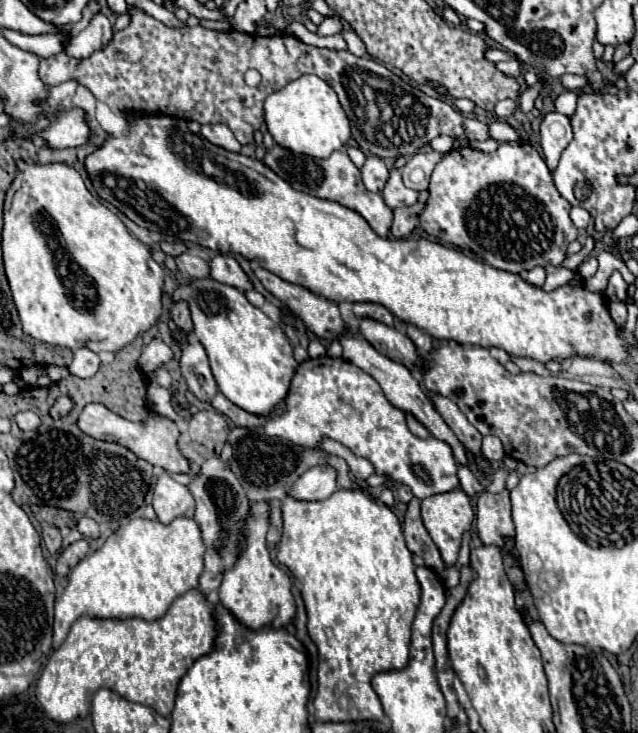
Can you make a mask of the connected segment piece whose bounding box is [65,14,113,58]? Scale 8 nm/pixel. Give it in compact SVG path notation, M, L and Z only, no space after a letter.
M95 14L89 26L67 42L65 52L73 58L89 58L95 50L103 48L111 40L111 36L113 36L113 26L107 20L107 16Z

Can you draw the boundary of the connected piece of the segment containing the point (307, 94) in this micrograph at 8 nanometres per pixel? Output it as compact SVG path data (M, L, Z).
M301 76L265 98L265 124L275 144L313 158L327 158L351 138L349 120L333 88L319 76Z

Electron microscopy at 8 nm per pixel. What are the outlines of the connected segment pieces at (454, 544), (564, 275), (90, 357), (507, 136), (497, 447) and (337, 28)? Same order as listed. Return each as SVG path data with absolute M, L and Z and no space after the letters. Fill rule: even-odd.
M461 488L421 500L421 516L447 568L457 564L461 536L471 528L473 508Z
M551 268L551 270L547 270L547 280L543 284L543 290L545 292L553 292L559 286L565 286L567 280L571 280L573 274L575 272L573 270L567 270L567 268Z
M83 346L83 348L75 350L75 358L73 358L73 362L67 368L69 368L69 372L73 376L91 378L99 370L99 364L101 364L99 356L95 352L91 352L87 346Z
M489 124L489 134L497 142L517 142L519 140L519 136L515 134L515 130L509 124Z
M485 436L483 438L483 444L481 444L481 454L489 460L489 462L499 462L505 452L503 452L503 446L501 446L501 440L495 438L495 436Z
M325 18L325 20L319 24L317 34L319 34L319 36L331 36L331 34L337 34L337 32L341 32L341 30L343 30L343 26L341 26L339 20L335 20L335 18Z

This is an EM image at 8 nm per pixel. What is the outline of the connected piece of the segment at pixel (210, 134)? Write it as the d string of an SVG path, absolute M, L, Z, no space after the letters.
M205 124L205 126L201 126L201 134L215 146L221 146L231 152L241 150L241 144L237 142L233 132L225 124Z

